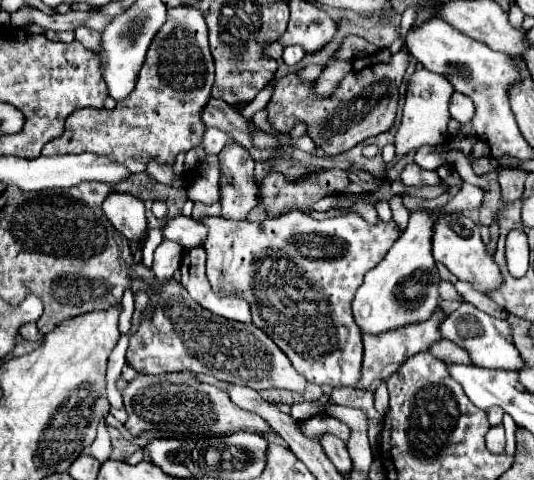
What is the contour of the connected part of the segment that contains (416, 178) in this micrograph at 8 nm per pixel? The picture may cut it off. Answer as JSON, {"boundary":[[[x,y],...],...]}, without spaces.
{"boundary":[[[416,163],[406,165],[400,177],[402,177],[402,183],[408,185],[408,187],[410,187],[410,185],[418,185],[418,187],[422,187],[422,185],[440,185],[440,183],[442,183],[442,179],[438,177],[436,171],[420,169]]]}

